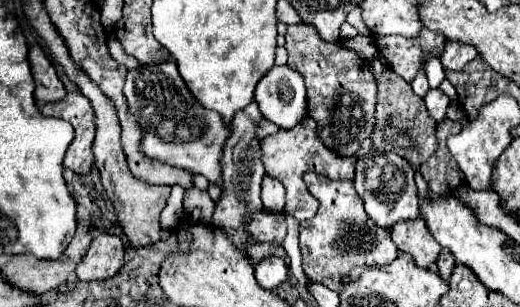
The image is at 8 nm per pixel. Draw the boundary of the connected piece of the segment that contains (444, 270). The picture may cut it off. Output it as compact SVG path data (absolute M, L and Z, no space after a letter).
M442 249L442 253L440 253L436 265L438 265L440 277L442 277L442 279L448 279L450 273L452 273L452 269L454 269L454 265L456 265L456 259L454 259L454 255L450 255L450 251Z

